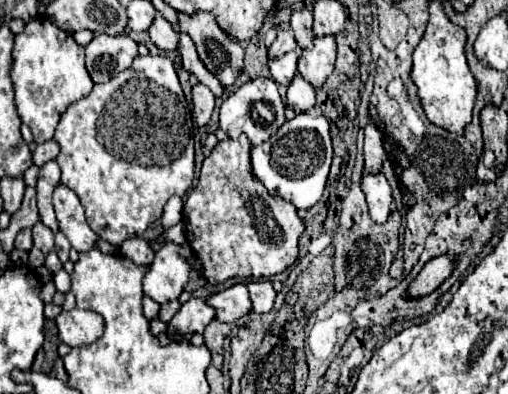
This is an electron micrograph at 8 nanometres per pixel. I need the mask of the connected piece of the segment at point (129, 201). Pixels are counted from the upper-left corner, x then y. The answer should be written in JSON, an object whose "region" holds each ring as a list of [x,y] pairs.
{"region":[[[163,55],[137,57],[129,69],[107,83],[95,85],[87,97],[79,99],[63,113],[53,135],[61,147],[57,157],[57,163],[61,165],[61,183],[75,191],[83,203],[89,227],[101,239],[119,247],[127,237],[141,235],[153,221],[157,221],[163,215],[169,197],[181,197],[189,191],[195,175],[191,133],[193,121],[171,59]]]}

